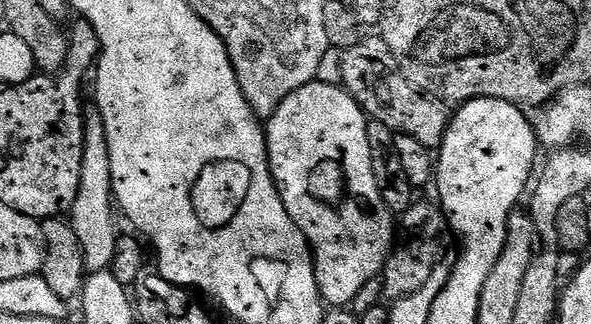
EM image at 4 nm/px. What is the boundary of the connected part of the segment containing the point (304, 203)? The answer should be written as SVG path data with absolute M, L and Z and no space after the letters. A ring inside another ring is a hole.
M317 82L288 94L264 124L270 169L282 201L314 253L318 289L330 306L353 305L364 282L375 279L386 266L396 243L396 216L380 198L368 146L368 117L345 88Z

